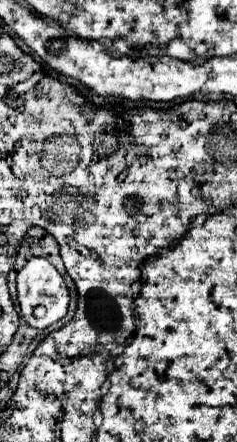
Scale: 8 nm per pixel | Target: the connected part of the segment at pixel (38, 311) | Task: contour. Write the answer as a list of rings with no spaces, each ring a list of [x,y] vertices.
[[[32,257],[20,271],[18,271],[18,301],[22,317],[30,327],[46,329],[52,323],[60,321],[68,313],[70,291],[66,287],[64,277],[54,269],[54,265],[42,257]]]

